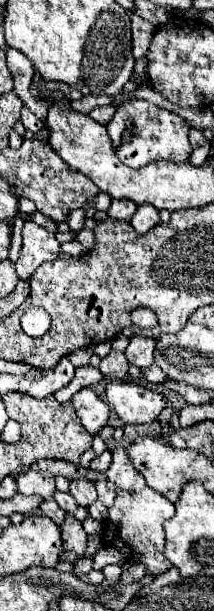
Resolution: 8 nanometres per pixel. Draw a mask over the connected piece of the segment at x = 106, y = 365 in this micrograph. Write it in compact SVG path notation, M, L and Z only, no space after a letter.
M113 348L111 354L101 360L99 370L101 370L101 374L107 376L107 378L125 380L125 378L129 376L129 372L127 372L127 370L129 370L129 362L127 362L127 358L125 358L123 352L119 352L119 350Z

